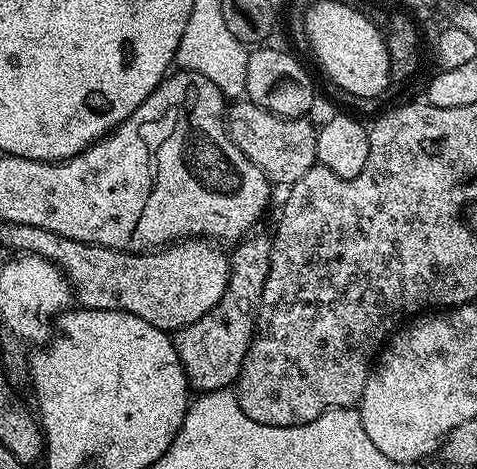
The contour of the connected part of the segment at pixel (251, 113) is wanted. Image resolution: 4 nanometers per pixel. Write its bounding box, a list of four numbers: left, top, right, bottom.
[226,98,317,186]

